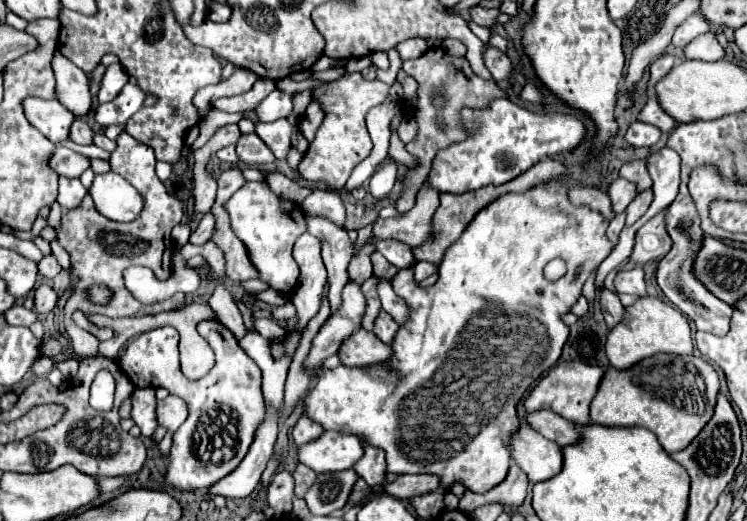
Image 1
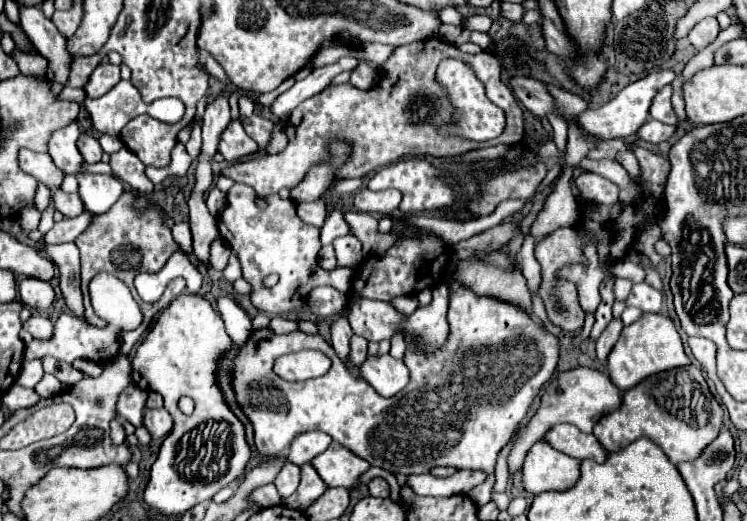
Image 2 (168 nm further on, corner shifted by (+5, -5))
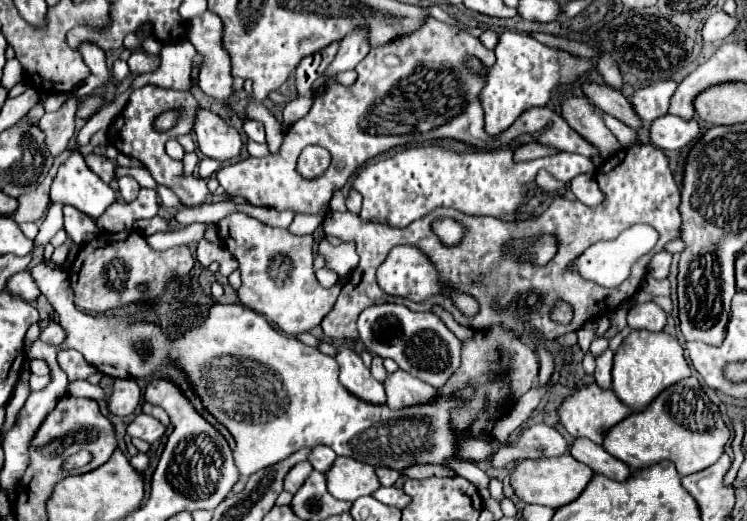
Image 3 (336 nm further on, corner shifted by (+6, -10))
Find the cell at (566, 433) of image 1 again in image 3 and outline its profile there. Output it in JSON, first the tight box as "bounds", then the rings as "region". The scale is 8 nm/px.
{"bounds":[570,438,632,482],"region":[[[576,438],[574,444],[570,446],[570,454],[588,464],[596,474],[604,474],[616,482],[624,482],[630,478],[632,470],[620,462],[618,458],[614,458],[612,454],[608,454],[602,446],[590,442],[590,440],[584,440],[584,438]]]}

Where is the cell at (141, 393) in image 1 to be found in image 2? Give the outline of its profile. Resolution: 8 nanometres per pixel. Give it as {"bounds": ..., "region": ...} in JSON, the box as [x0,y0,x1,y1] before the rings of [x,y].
{"bounds":[117,385,147,427],"region":[[[129,385],[117,401],[117,413],[125,417],[131,425],[141,427],[143,425],[143,411],[145,411],[145,401],[147,401],[147,391]]]}

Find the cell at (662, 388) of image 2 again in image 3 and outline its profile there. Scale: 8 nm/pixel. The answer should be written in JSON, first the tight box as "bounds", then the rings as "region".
{"bounds":[604,376,730,476],"region":[[[690,376],[666,388],[646,410],[634,412],[622,420],[622,424],[616,424],[606,434],[604,448],[632,470],[670,460],[676,464],[680,476],[690,476],[712,466],[724,454],[728,440],[730,430],[726,428],[718,406],[706,396],[698,378]]]}

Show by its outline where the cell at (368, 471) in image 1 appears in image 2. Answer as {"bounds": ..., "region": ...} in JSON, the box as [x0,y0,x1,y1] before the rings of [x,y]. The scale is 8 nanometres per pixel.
{"bounds":[367,477,389,497],"region":[[[383,477],[371,479],[367,487],[369,487],[369,493],[371,493],[373,497],[387,497],[387,495],[389,495],[389,485],[387,485],[387,481],[385,481]]]}

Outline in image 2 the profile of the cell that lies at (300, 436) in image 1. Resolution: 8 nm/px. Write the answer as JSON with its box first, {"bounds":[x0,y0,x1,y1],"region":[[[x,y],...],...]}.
{"bounds":[289,431,331,465],"region":[[[307,431],[307,433],[299,433],[291,445],[289,445],[289,461],[295,465],[303,465],[309,463],[315,455],[323,453],[331,443],[329,435],[323,435],[321,431]]]}

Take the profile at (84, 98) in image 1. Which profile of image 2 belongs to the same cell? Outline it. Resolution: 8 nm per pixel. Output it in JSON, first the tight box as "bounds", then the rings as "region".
{"bounds":[19,7,71,85],"region":[[[19,7],[21,27],[37,51],[47,59],[47,79],[67,85],[71,73],[71,53],[57,27],[43,17],[41,7]]]}

